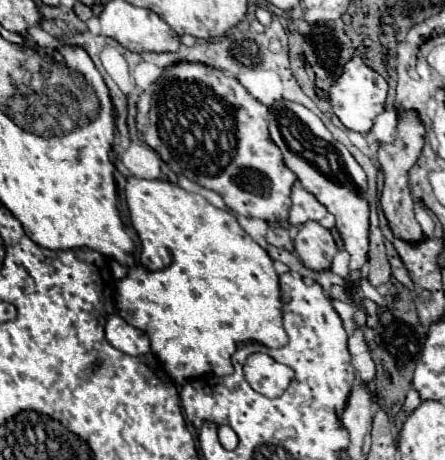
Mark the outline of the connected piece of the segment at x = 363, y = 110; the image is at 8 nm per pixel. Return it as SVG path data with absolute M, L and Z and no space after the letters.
M358 46L354 50L352 58L342 68L342 74L330 86L330 96L328 96L328 100L332 104L332 110L340 118L340 122L348 130L356 130L360 134L368 134L372 130L376 116L386 110L386 94L388 94L386 78L380 76L370 66L366 66L364 54L368 54L368 46Z

